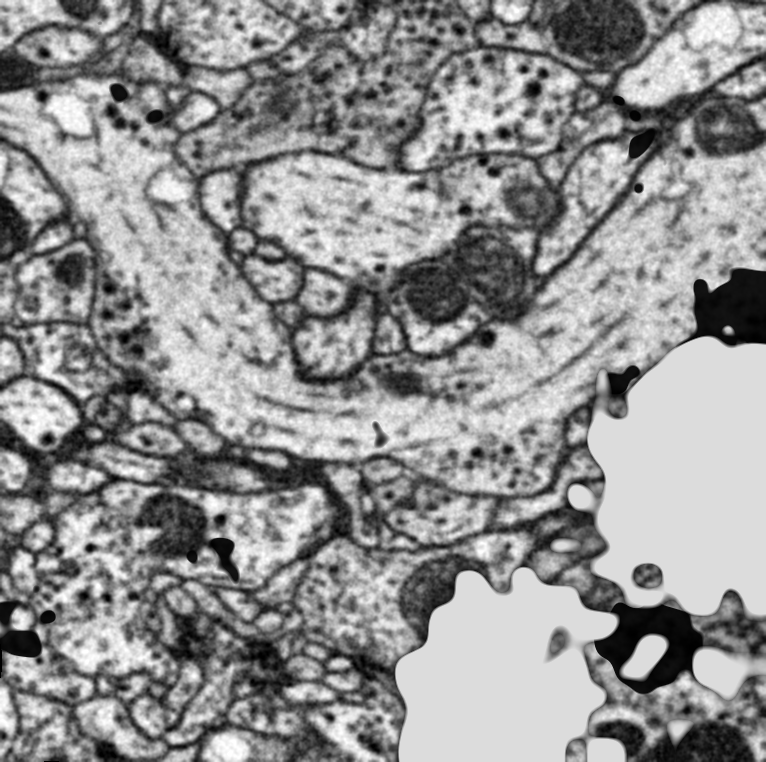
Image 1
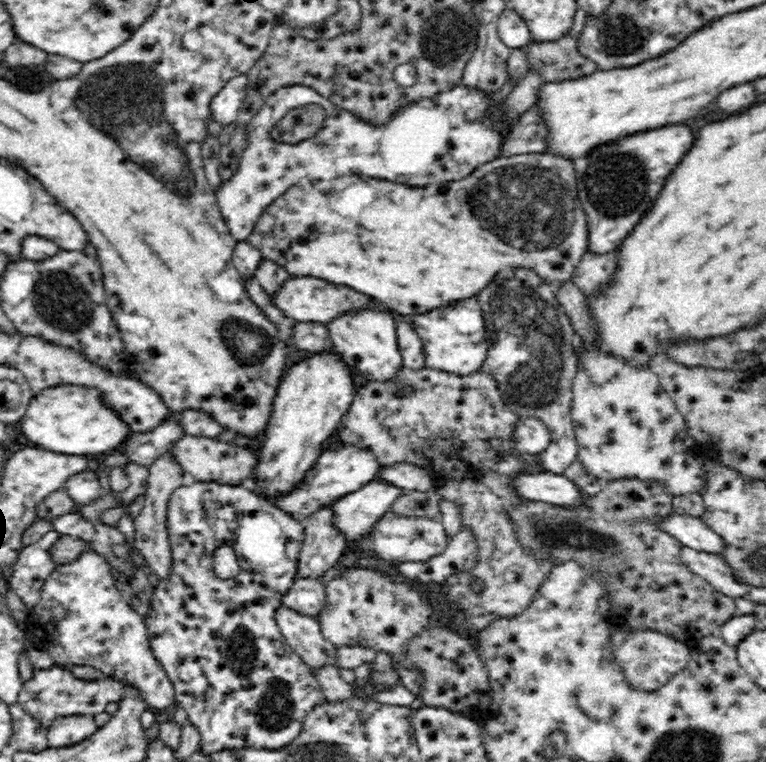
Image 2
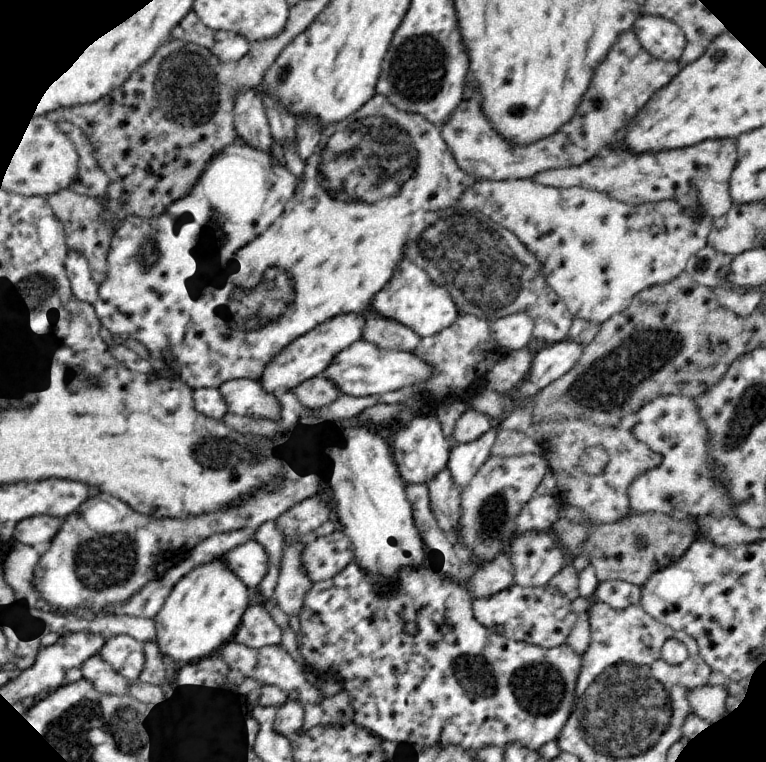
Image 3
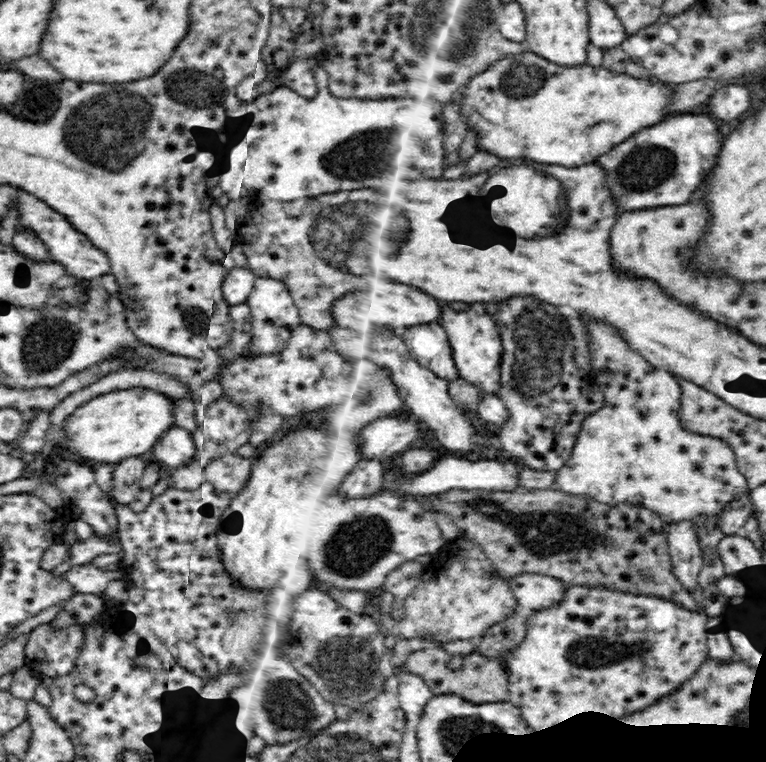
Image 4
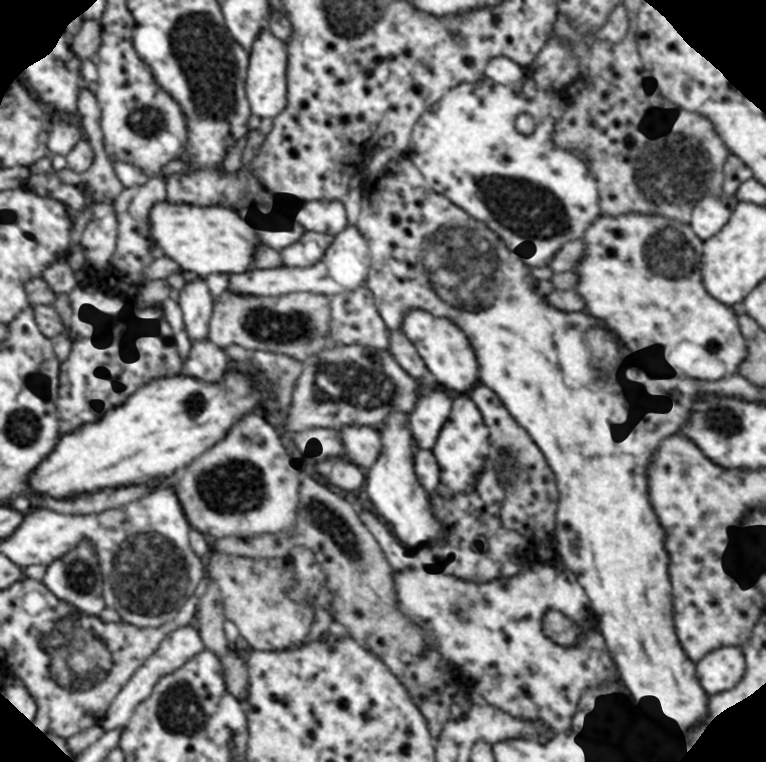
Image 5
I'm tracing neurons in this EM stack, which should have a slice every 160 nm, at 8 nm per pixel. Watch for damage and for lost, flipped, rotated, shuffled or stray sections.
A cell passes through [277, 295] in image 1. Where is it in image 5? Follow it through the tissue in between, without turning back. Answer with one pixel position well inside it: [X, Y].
[443, 349]

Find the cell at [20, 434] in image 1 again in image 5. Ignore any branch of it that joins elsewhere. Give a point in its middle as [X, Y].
[210, 240]

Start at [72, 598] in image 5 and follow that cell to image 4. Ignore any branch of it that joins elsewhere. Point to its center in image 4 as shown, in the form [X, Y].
[176, 602]

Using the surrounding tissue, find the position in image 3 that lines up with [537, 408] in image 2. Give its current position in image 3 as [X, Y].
[512, 293]

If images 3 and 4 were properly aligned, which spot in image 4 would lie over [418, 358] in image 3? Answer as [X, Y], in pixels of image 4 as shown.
[427, 376]

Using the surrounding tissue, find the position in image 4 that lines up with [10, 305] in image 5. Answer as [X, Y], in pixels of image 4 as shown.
[56, 593]

